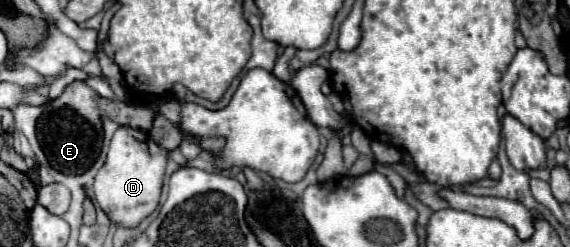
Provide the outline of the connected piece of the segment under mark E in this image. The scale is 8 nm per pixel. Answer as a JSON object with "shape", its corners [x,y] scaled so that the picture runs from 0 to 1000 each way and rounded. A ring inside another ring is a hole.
{"shape":[[[126,332],[67,478],[67,567],[88,672],[112,704],[151,696],[175,623],[179,591],[179,437],[175,389],[151,332]]]}

